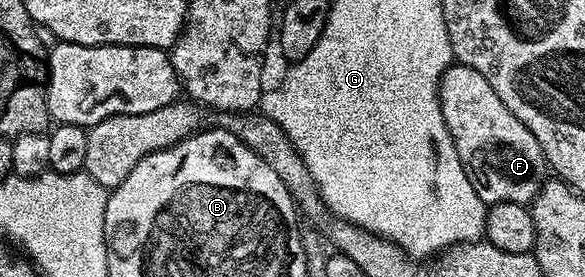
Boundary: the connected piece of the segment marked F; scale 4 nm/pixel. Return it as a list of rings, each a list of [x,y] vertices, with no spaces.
[[[456,62],[450,64],[437,89],[443,110],[443,122],[447,122],[447,130],[455,142],[455,150],[463,162],[465,173],[475,186],[475,194],[479,194],[486,206],[499,202],[532,205],[547,179],[545,151],[541,149],[539,142],[535,142],[535,134],[531,134],[531,130],[527,130],[527,126],[523,126],[523,122],[519,122],[519,118],[515,118],[515,114],[511,114],[507,106],[503,106],[499,94],[491,90],[491,82],[487,82],[487,78],[479,74],[479,70],[471,70],[471,66]]]

